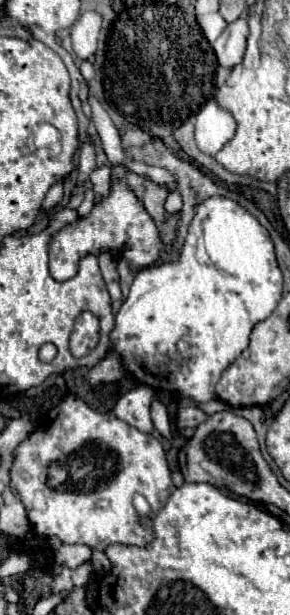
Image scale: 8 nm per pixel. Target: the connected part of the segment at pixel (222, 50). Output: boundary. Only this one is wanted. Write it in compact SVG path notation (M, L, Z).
M245 16L227 24L223 34L213 44L213 52L215 52L219 66L231 70L233 66L237 66L243 60L247 34L249 34L249 30L247 30L247 18Z

